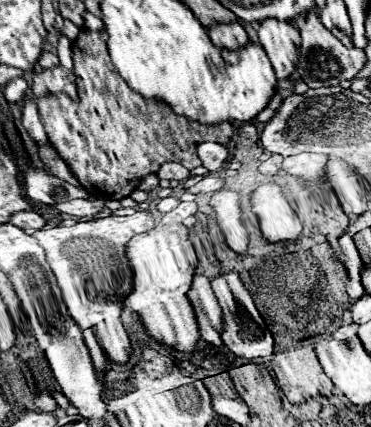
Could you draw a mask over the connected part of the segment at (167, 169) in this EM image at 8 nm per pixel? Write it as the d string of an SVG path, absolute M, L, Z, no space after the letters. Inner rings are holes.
M164 163L158 171L158 177L160 179L178 179L178 181L184 181L190 177L190 171L186 167L182 167L180 163Z

